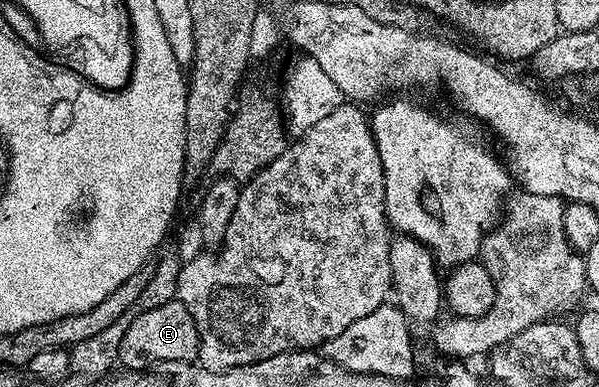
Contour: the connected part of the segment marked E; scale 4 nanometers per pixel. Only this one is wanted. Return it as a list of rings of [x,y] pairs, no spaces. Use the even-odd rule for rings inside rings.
[[[178,298],[165,302],[165,306],[153,306],[153,310],[135,312],[129,322],[129,330],[121,338],[118,363],[123,368],[150,369],[163,360],[194,361],[199,354],[199,335],[193,314],[185,310]]]

